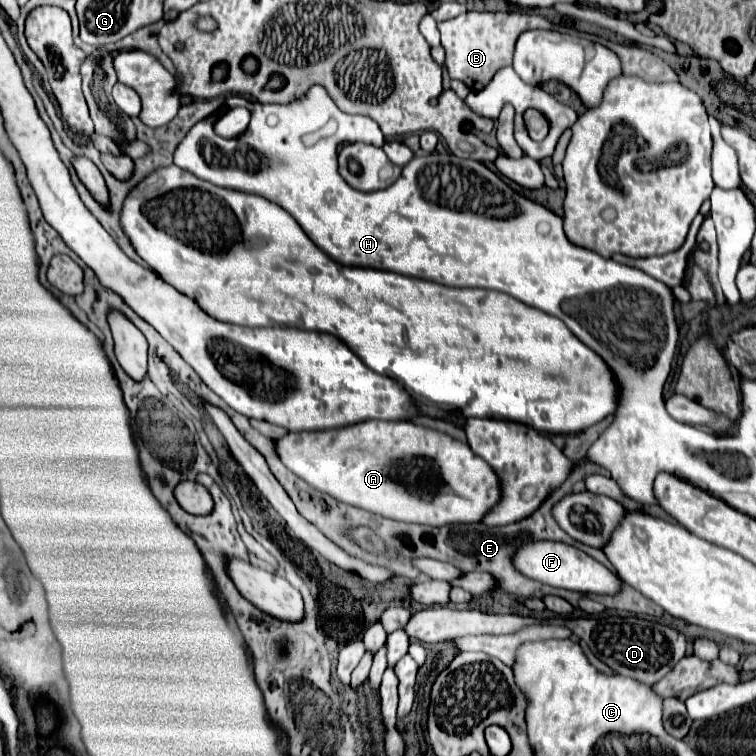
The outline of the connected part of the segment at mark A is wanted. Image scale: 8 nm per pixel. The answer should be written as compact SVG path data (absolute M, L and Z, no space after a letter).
M365 420L335 430L289 432L275 440L275 450L285 468L313 488L391 520L427 526L481 522L483 512L499 500L495 472L465 442L409 420Z

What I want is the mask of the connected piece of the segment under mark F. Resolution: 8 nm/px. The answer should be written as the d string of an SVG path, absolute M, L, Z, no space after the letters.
M553 540L525 542L519 546L519 550L515 550L515 554L511 556L511 562L517 572L521 572L523 576L527 576L531 580L537 580L541 584L549 584L555 588L575 590L581 594L589 594L589 592L615 594L621 586L621 580L617 574L609 572L603 564L599 564L597 560L587 556L585 552L573 548L565 542L553 542Z

